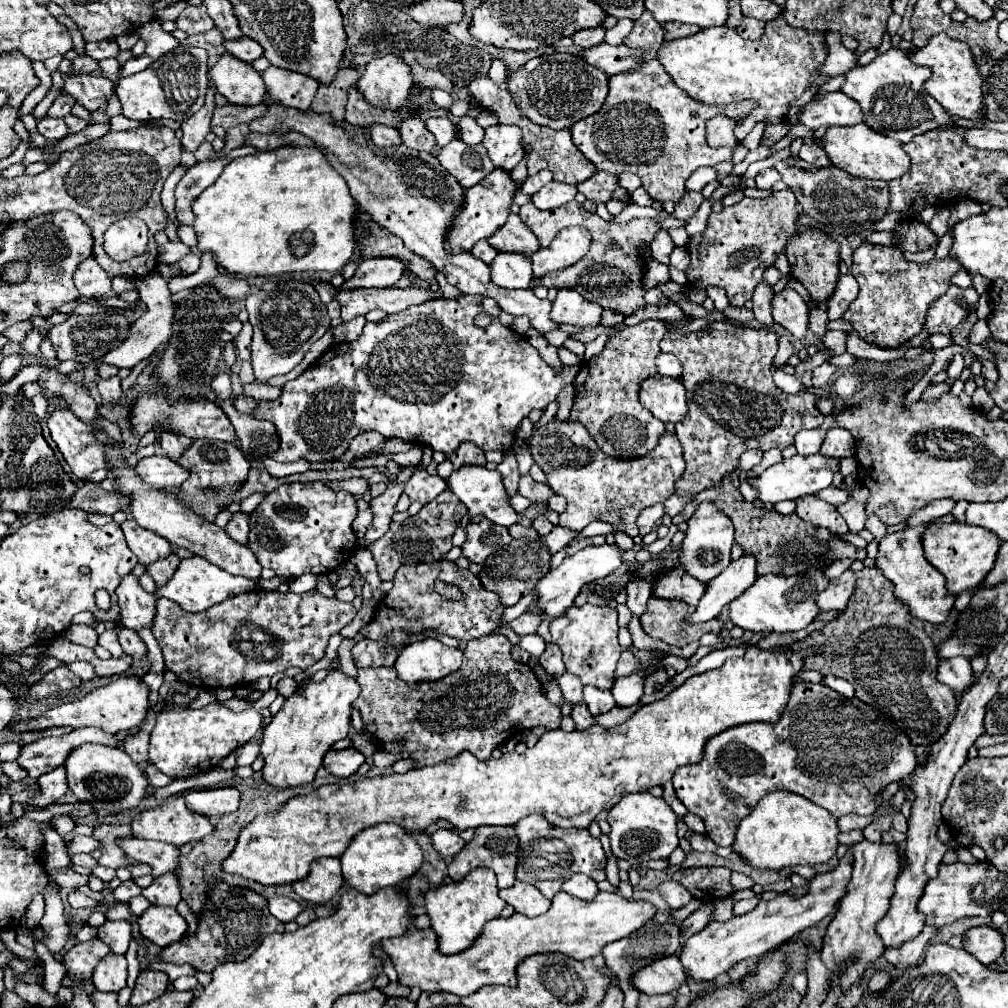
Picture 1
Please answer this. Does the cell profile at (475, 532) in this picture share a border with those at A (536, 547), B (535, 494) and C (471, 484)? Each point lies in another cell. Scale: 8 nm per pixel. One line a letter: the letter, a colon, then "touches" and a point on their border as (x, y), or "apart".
A: touches (497, 548)
B: apart
C: touches (494, 523)

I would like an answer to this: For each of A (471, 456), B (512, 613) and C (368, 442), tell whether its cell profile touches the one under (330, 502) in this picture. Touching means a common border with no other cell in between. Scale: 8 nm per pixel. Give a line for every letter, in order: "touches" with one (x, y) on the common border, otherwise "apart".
A: apart
B: apart
C: apart

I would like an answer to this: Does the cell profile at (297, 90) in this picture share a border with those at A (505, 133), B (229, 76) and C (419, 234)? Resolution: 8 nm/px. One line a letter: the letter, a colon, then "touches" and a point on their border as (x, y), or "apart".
A: apart
B: touches (263, 81)
C: touches (289, 106)

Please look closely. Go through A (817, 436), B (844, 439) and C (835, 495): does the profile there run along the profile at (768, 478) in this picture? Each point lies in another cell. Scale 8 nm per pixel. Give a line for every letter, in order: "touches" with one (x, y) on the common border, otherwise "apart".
A: touches (809, 454)
B: touches (828, 455)
C: touches (821, 489)

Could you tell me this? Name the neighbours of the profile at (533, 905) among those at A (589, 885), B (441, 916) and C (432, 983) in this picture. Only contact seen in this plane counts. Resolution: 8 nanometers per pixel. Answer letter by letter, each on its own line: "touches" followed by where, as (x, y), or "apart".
A: apart
B: touches (501, 897)
C: touches (538, 915)

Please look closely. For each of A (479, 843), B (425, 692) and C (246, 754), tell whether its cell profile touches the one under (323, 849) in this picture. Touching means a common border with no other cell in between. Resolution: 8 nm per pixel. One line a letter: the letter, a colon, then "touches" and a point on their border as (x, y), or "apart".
A: touches (495, 825)
B: touches (455, 756)
C: apart

